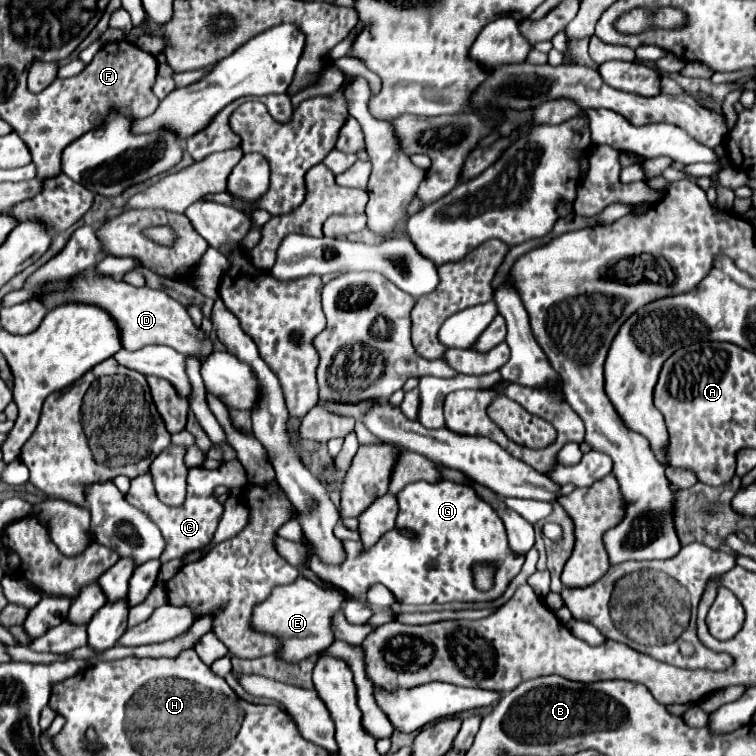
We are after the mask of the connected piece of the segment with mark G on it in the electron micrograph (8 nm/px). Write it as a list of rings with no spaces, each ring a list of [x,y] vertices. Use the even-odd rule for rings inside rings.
[[[450,480],[436,484],[414,482],[404,486],[396,498],[396,526],[414,530],[416,540],[408,540],[400,536],[400,532],[390,530],[369,549],[364,549],[361,541],[343,541],[346,562],[340,566],[322,564],[310,550],[312,570],[354,598],[364,598],[372,584],[384,584],[400,604],[488,602],[506,592],[510,580],[520,572],[524,558],[510,554],[500,516],[490,504],[478,498],[472,486]],[[485,561],[493,561],[496,566],[492,592],[478,592],[472,584],[470,566]]]

